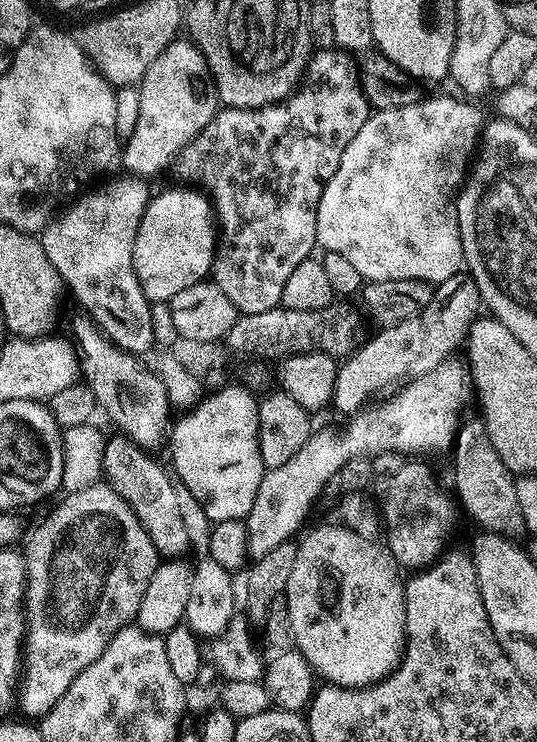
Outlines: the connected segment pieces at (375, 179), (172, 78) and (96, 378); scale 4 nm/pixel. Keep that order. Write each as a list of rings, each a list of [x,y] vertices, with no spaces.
[[[434,96],[430,100],[404,104],[401,108],[382,108],[373,111],[367,122],[354,134],[350,146],[346,146],[346,154],[342,154],[342,162],[338,162],[338,170],[334,170],[334,178],[326,182],[322,190],[322,198],[318,202],[318,226],[316,227],[316,243],[324,252],[342,254],[362,274],[365,281],[373,280],[420,280],[422,283],[437,286],[446,282],[451,276],[458,275],[464,268],[462,240],[456,225],[454,205],[458,193],[470,171],[470,161],[477,151],[480,137],[484,131],[486,116],[480,113],[479,103],[468,98],[455,100],[452,96]]]
[[[177,38],[168,44],[146,70],[138,87],[142,98],[138,126],[123,141],[122,168],[133,177],[149,178],[177,163],[184,148],[216,116],[218,97],[204,56],[188,38]]]
[[[79,315],[72,320],[71,339],[79,361],[80,376],[86,378],[97,405],[120,427],[117,429],[141,448],[152,450],[163,436],[165,439],[170,428],[166,387],[137,357],[117,348],[87,315]]]

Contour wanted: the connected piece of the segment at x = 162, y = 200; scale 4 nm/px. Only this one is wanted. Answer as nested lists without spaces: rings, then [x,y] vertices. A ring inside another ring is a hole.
[[[168,188],[157,196],[155,193],[145,208],[145,213],[142,214],[134,242],[133,268],[137,272],[138,282],[145,298],[151,302],[170,301],[174,298],[174,294],[186,290],[186,286],[190,286],[193,282],[204,282],[209,279],[212,259],[216,257],[218,228],[214,223],[214,207],[211,199],[203,191],[192,188]]]

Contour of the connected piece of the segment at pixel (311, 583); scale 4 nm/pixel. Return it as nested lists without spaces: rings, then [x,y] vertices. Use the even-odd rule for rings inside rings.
[[[335,523],[324,524],[321,528],[316,528],[313,532],[305,531],[304,540],[299,541],[300,549],[298,558],[294,561],[294,570],[290,574],[288,583],[288,609],[290,610],[290,630],[294,630],[295,651],[301,652],[310,662],[313,671],[321,681],[329,684],[337,684],[343,688],[367,688],[369,684],[376,684],[379,680],[385,680],[395,668],[400,665],[400,658],[404,655],[404,623],[406,614],[404,613],[404,586],[405,577],[400,577],[402,573],[401,565],[397,564],[394,554],[383,543],[376,540],[366,541],[358,534],[352,533],[349,529],[337,526]]]

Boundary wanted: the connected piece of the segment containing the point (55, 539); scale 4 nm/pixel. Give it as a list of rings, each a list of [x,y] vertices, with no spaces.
[[[107,483],[67,493],[63,498],[44,524],[33,530],[26,551],[26,586],[30,591],[30,610],[34,612],[34,620],[30,622],[30,643],[26,648],[26,660],[30,662],[29,686],[25,698],[24,695],[22,698],[22,708],[24,704],[25,714],[35,718],[43,718],[58,698],[70,690],[70,682],[74,682],[74,678],[78,678],[78,674],[82,674],[82,670],[106,650],[110,638],[135,621],[142,594],[146,594],[146,586],[150,586],[150,578],[154,578],[154,570],[162,562],[154,542],[150,542],[150,534],[142,530],[142,522],[138,522],[134,512]]]

